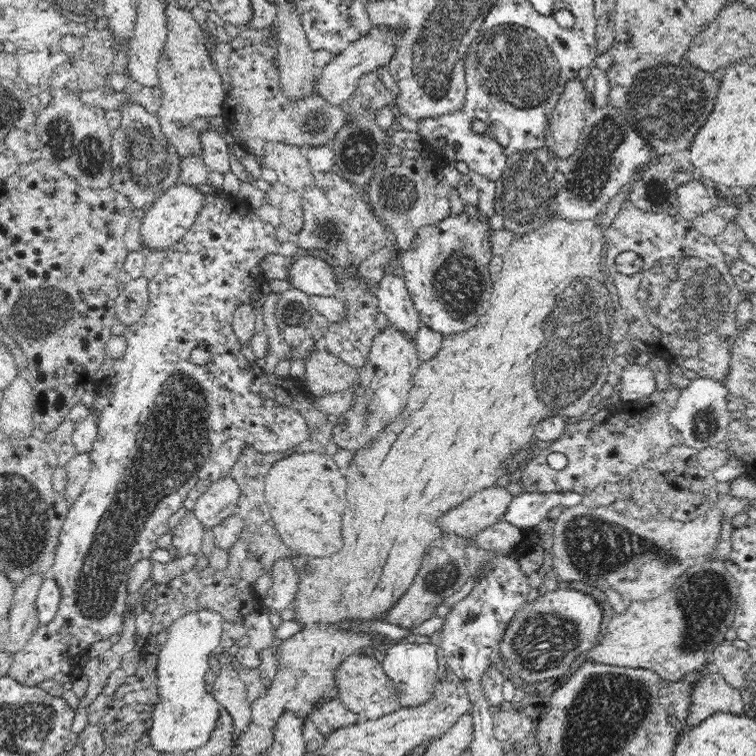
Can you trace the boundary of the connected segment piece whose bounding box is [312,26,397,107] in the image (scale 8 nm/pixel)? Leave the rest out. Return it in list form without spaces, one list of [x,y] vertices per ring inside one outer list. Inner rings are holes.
[[[372,27],[366,36],[361,36],[355,42],[347,43],[342,52],[335,54],[325,67],[318,72],[314,80],[313,91],[318,97],[330,103],[333,107],[346,105],[347,100],[353,95],[358,80],[366,72],[376,71],[378,66],[388,65],[394,56],[394,31],[388,27]]]

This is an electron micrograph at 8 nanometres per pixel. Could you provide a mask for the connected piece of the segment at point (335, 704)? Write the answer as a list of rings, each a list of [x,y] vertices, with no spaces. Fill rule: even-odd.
[[[338,698],[325,699],[318,702],[312,712],[310,718],[323,735],[330,734],[335,730],[352,726],[361,721],[359,714],[353,713],[342,706],[341,700]]]

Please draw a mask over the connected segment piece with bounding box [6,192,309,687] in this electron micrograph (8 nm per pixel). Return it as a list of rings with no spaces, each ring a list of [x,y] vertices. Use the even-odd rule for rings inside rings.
[[[213,192],[212,194],[204,194],[203,208],[200,210],[194,224],[192,224],[191,228],[187,230],[178,243],[165,251],[160,270],[151,282],[153,286],[150,286],[150,298],[146,314],[138,322],[126,327],[124,332],[127,342],[125,353],[120,360],[114,361],[111,371],[107,377],[104,377],[102,395],[98,397],[92,406],[99,410],[100,422],[98,422],[96,440],[93,442],[90,450],[91,471],[89,479],[84,483],[82,492],[80,492],[70,506],[70,510],[64,516],[65,521],[59,534],[59,544],[49,575],[56,580],[56,583],[60,587],[58,611],[56,617],[49,624],[44,625],[41,630],[38,630],[30,638],[30,641],[24,646],[23,650],[12,656],[13,661],[6,675],[16,680],[19,684],[39,687],[42,682],[48,681],[60,684],[73,682],[81,673],[81,669],[74,662],[74,658],[79,658],[79,656],[88,653],[95,643],[110,640],[114,634],[120,634],[124,630],[124,622],[126,622],[128,610],[127,600],[132,596],[128,590],[128,573],[131,572],[131,568],[135,562],[138,562],[138,560],[145,556],[149,556],[151,552],[154,552],[158,548],[156,540],[165,534],[165,530],[168,530],[170,516],[183,507],[190,488],[198,480],[212,480],[213,483],[229,477],[233,464],[238,456],[240,456],[244,447],[252,445],[256,450],[264,451],[265,453],[286,454],[288,450],[293,449],[294,446],[298,446],[298,444],[301,444],[308,438],[308,424],[300,413],[286,407],[280,402],[262,398],[258,393],[254,394],[252,392],[251,386],[257,376],[254,373],[254,369],[252,369],[252,364],[246,361],[244,354],[242,354],[240,338],[233,331],[233,314],[236,307],[242,303],[253,304],[251,300],[252,294],[254,294],[256,289],[261,290],[261,285],[267,282],[265,275],[261,274],[260,263],[268,255],[278,254],[280,244],[280,241],[276,238],[276,227],[260,220],[246,202],[236,197],[225,196],[222,192]],[[200,342],[206,344],[211,354],[211,359],[202,365],[190,361],[190,352]]]

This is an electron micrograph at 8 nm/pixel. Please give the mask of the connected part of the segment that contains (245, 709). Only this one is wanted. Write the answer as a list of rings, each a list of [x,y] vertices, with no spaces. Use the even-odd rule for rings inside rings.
[[[225,664],[222,667],[220,676],[216,678],[213,686],[211,694],[214,699],[232,717],[234,732],[232,734],[231,747],[234,747],[235,742],[247,729],[252,718],[251,704],[247,700],[246,687],[240,682],[239,674],[234,671],[230,664]]]

